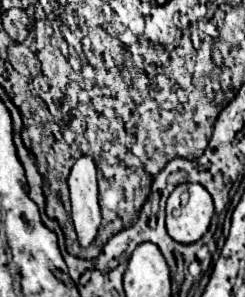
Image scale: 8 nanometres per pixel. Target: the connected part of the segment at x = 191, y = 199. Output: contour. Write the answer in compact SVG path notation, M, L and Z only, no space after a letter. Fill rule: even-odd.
M180 184L166 204L166 228L172 240L192 244L204 236L214 216L212 196L200 184Z

